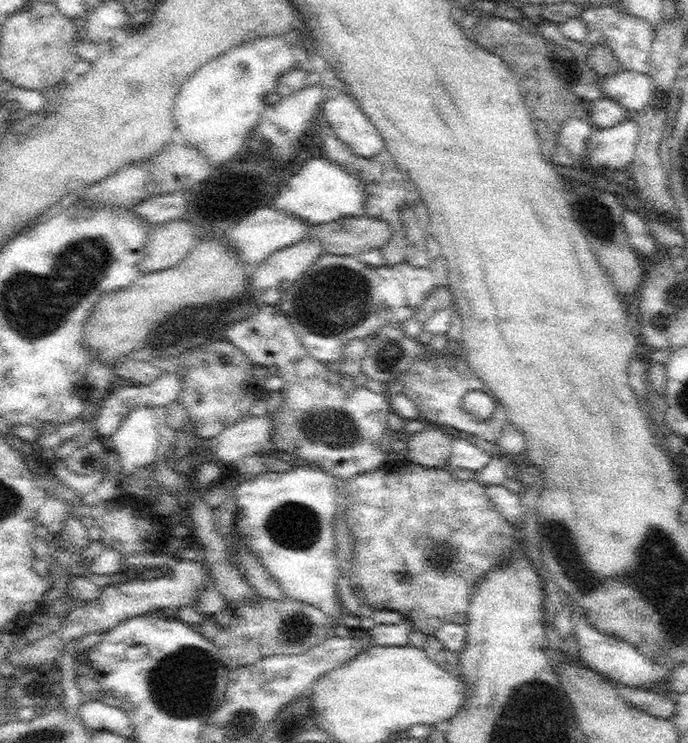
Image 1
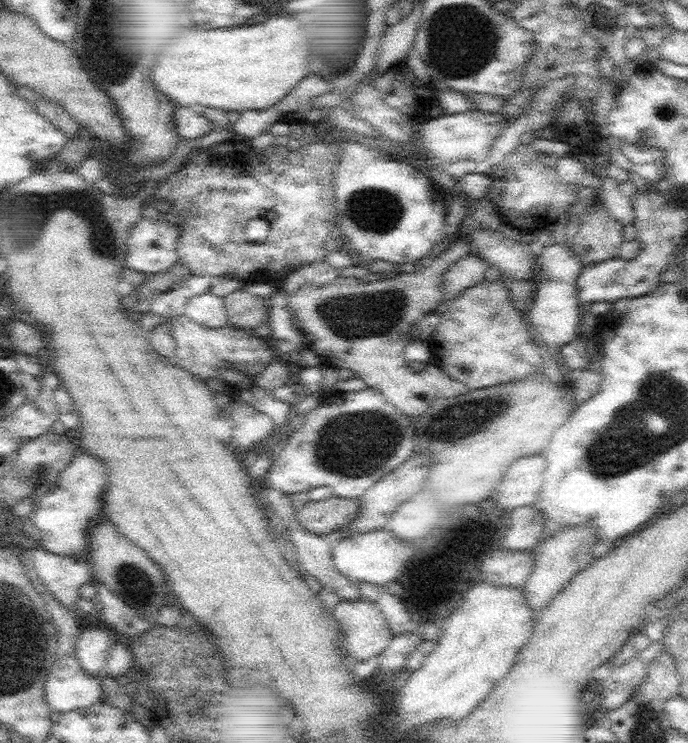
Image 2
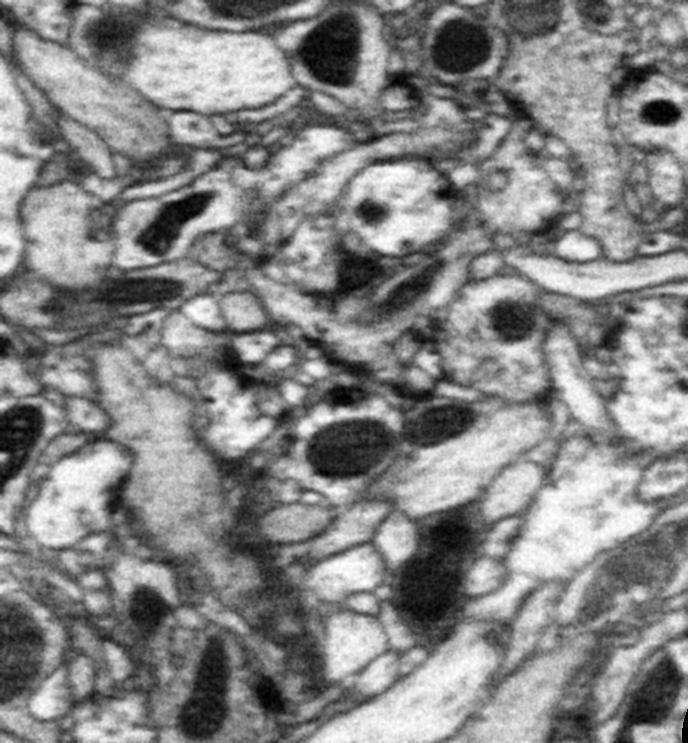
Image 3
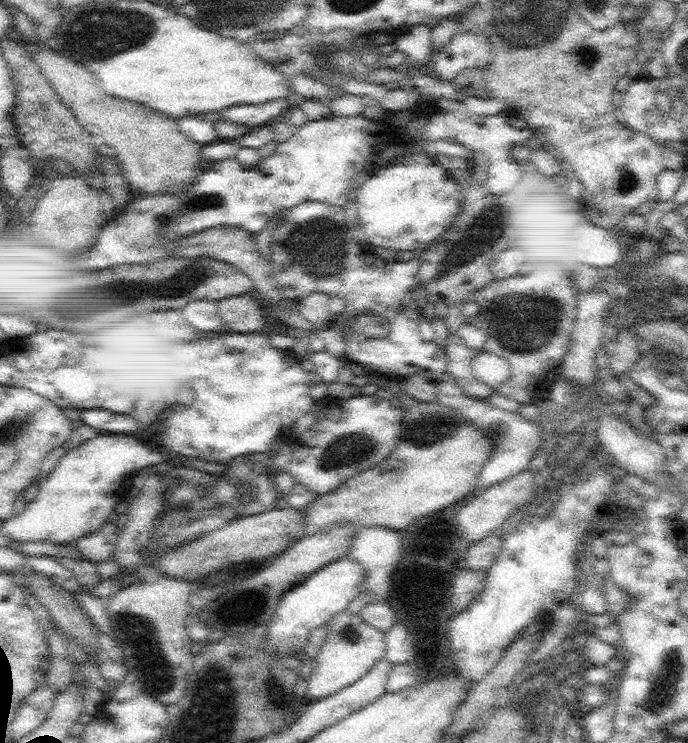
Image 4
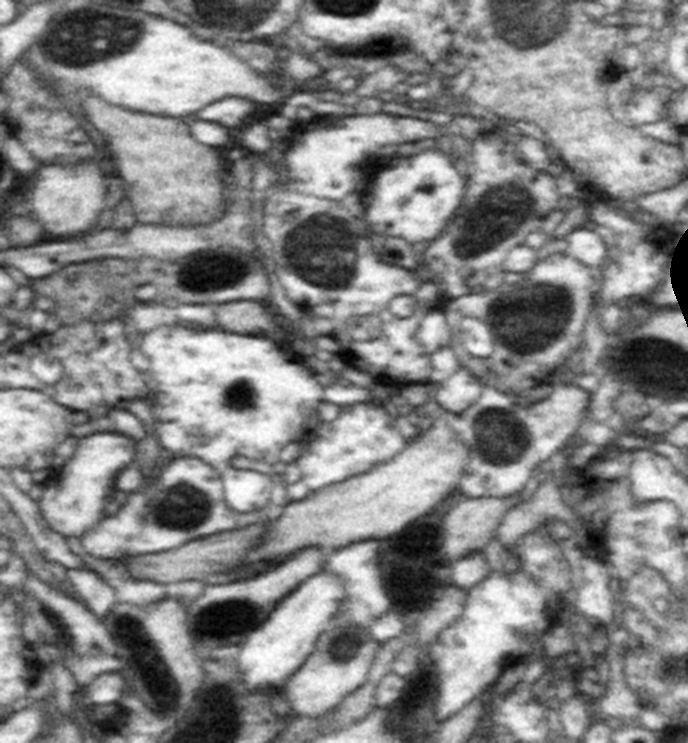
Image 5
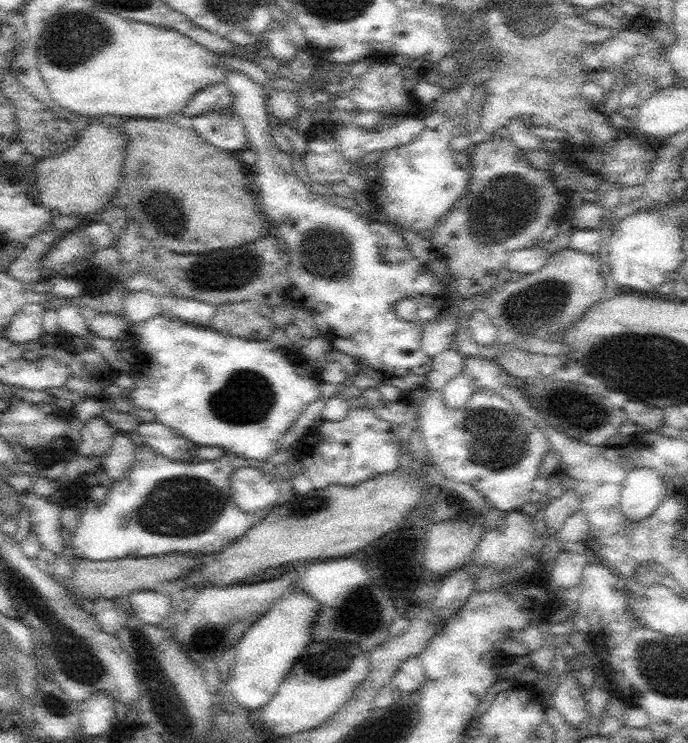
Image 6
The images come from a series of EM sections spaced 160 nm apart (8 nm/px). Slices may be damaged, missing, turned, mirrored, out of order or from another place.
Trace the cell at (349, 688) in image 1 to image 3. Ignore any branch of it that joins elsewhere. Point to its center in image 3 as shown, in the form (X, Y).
(178, 66)

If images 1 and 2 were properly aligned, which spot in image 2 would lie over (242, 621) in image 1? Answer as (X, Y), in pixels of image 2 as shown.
(411, 110)

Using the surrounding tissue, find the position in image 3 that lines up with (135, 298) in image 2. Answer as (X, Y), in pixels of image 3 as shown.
(135, 298)

